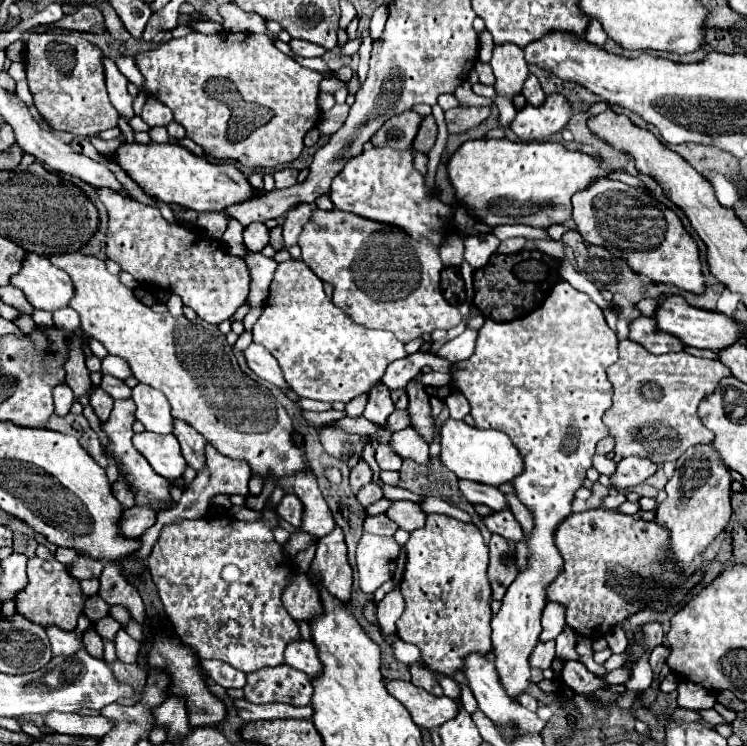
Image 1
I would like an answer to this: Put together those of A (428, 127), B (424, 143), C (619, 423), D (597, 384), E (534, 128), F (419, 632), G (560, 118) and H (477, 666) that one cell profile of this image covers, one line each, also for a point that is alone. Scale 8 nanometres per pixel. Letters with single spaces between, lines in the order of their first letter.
A B
C
D
E G
F
H

